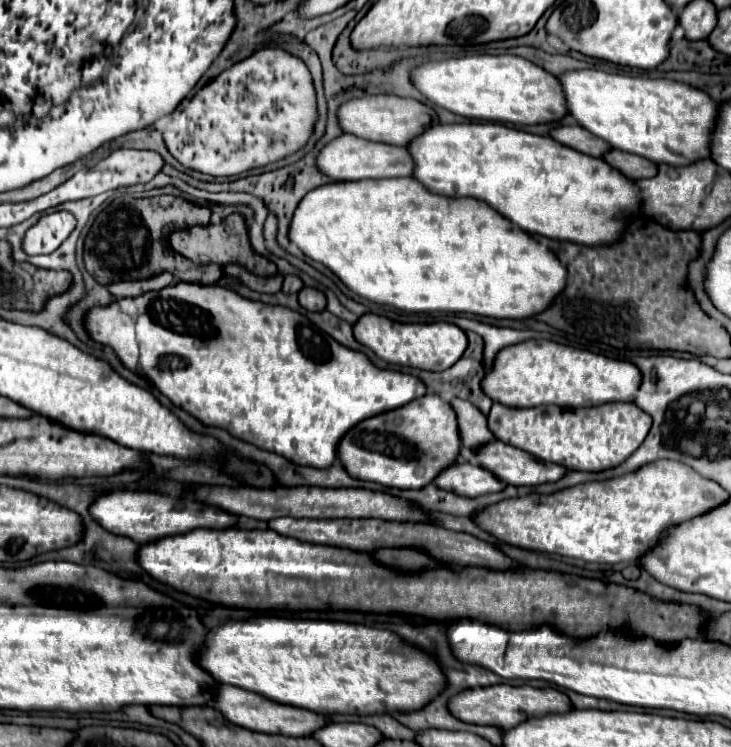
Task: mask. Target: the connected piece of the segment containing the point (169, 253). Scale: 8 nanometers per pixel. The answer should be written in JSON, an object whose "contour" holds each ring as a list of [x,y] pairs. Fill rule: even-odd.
{"contour":[[[154,196],[142,200],[124,202],[122,198],[114,200],[112,206],[104,208],[92,230],[86,236],[84,262],[86,270],[96,278],[98,284],[112,284],[122,280],[148,280],[162,272],[170,272],[180,282],[190,284],[216,284],[222,278],[222,268],[216,264],[198,266],[170,246],[170,232],[184,230],[196,224],[210,222],[210,208],[192,204],[176,196]]]}

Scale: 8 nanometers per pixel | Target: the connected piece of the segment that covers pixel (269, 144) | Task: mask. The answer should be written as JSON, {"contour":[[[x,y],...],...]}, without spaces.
{"contour":[[[264,48],[250,58],[224,70],[218,78],[198,90],[188,104],[176,112],[162,132],[168,152],[184,166],[210,176],[236,176],[252,168],[276,162],[302,148],[316,122],[316,94],[306,64],[278,48]]]}

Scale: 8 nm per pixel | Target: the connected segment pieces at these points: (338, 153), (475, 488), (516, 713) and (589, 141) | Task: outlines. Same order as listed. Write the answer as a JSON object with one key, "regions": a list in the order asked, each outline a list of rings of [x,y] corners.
{"regions":[[[[342,134],[328,142],[318,158],[316,168],[332,178],[332,180],[364,180],[364,178],[396,178],[396,176],[410,176],[410,158],[402,152],[400,146],[378,144],[370,140],[362,140],[358,136]]],[[[454,464],[454,468],[446,468],[438,480],[434,480],[442,490],[476,498],[492,492],[500,492],[504,484],[486,468],[472,466],[472,464]]],[[[486,686],[486,688],[474,688],[474,690],[462,690],[448,702],[448,710],[454,718],[468,722],[468,724],[484,724],[484,726],[498,726],[498,728],[512,728],[514,724],[520,724],[522,720],[530,716],[540,716],[542,712],[566,712],[572,704],[566,694],[554,690],[554,688],[532,688],[532,686]]],[[[578,126],[552,128],[550,138],[554,138],[556,142],[570,146],[578,152],[590,154],[590,156],[602,156],[602,152],[606,152],[606,148],[610,148],[608,144],[602,144],[596,136],[590,136],[590,132],[584,132],[584,128],[578,128]]]]}

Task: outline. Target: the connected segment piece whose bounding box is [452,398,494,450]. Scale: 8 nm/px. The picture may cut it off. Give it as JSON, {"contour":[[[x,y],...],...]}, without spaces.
{"contour":[[[454,398],[452,408],[458,416],[458,426],[462,432],[462,448],[478,450],[480,446],[486,446],[488,442],[494,440],[494,434],[488,430],[486,416],[474,404]]]}

